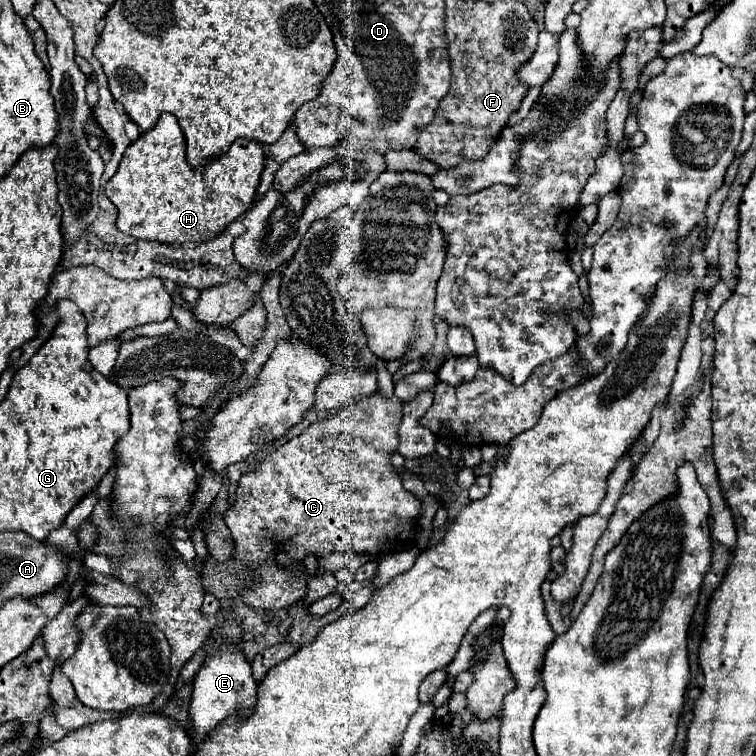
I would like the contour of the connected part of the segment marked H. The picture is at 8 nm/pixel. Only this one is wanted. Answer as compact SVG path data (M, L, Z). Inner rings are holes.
M163 113L157 125L145 131L135 143L131 143L117 167L117 173L107 181L105 193L117 207L117 229L133 235L137 239L149 239L159 243L203 243L219 233L243 215L255 201L255 191L261 179L261 171L265 169L265 153L263 145L249 139L237 139L233 147L225 153L225 157L213 161L213 165L205 167L191 167L185 161L185 137L177 119L169 113Z

